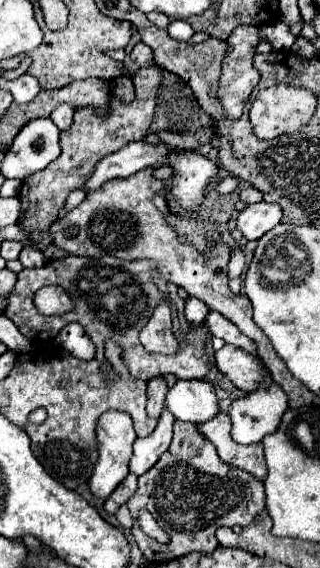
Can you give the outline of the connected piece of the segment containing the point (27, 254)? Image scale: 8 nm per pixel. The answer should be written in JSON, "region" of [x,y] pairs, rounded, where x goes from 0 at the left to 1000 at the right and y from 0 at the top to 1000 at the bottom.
{"region":[[[75,433],[63,451],[56,451],[56,458],[69,461],[75,472],[113,472],[113,468],[138,468],[144,465],[144,451],[125,440],[100,437],[100,433]]]}

